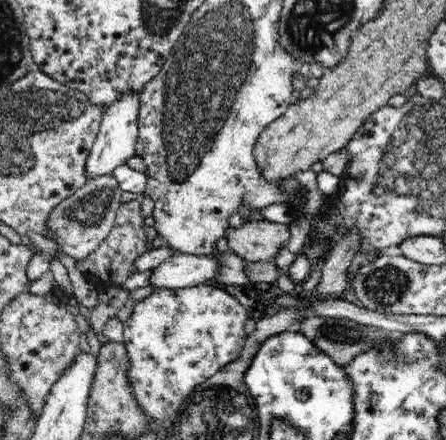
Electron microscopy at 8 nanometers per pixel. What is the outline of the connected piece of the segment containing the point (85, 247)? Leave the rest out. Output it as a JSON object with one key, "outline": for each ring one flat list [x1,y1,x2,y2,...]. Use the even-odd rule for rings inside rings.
{"outline":[[113,175,87,180,83,187,51,209,45,221,47,228,51,230,49,238,56,242,60,251,73,257,75,261,86,258,88,253,99,247,99,244,109,235,109,231,113,229,117,211,123,202,121,195,124,192]]}

